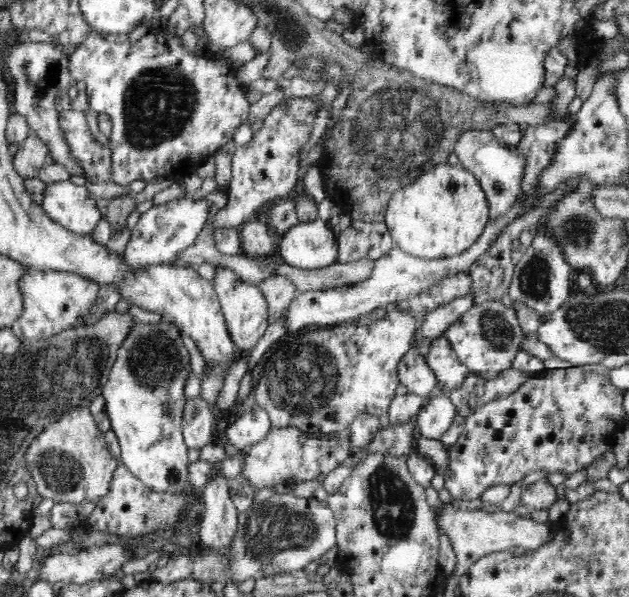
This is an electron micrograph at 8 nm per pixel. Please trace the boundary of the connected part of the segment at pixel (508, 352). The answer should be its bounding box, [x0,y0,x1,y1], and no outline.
[445,300,525,380]

